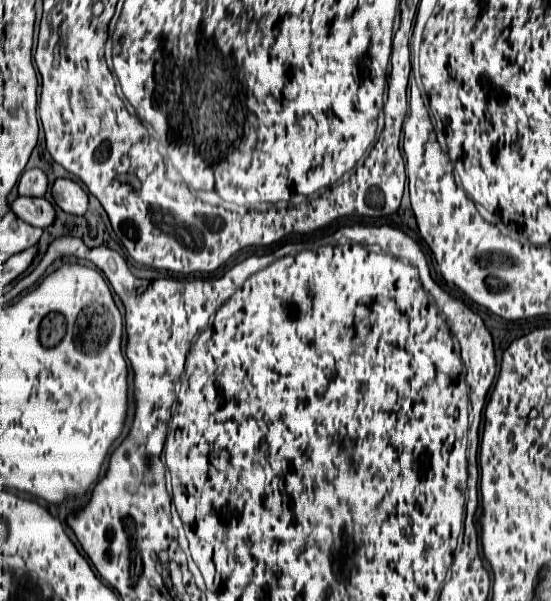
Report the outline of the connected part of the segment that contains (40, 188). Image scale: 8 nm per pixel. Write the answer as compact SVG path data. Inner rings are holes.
M28 169L18 181L18 193L26 197L44 197L48 189L48 179L40 169Z

